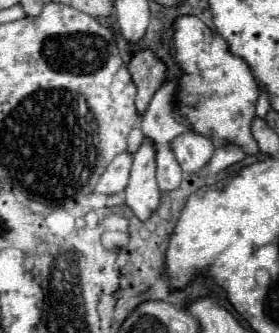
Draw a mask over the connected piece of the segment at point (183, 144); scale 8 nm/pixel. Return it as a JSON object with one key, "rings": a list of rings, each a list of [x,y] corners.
{"rings":[[[181,133],[179,137],[173,139],[171,149],[175,153],[177,163],[187,173],[195,173],[201,167],[205,167],[215,151],[211,139],[201,137],[197,133]]]}

